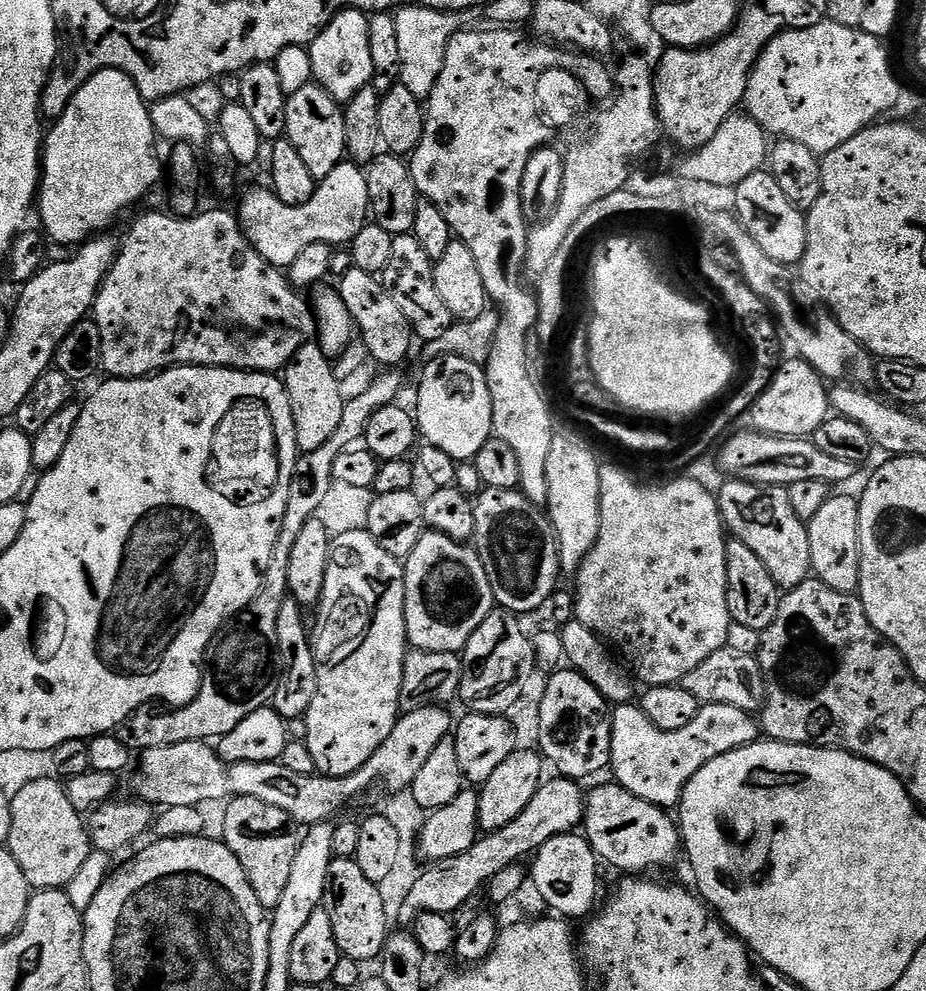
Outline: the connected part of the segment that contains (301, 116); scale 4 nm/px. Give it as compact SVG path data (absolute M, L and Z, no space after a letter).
M318 83L302 86L294 95L284 101L286 110L286 130L284 136L292 143L294 150L306 162L310 174L322 181L336 166L346 160L346 122L341 101L335 100L330 93Z

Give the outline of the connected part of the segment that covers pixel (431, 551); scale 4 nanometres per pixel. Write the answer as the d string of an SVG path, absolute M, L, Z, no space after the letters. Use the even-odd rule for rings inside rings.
M428 530L425 531L422 538L418 538L418 546L414 546L414 550L403 561L403 565L404 585L406 586L406 628L408 630L409 645L421 652L463 653L464 647L470 642L470 638L474 634L474 630L478 630L478 626L482 626L482 622L486 622L486 618L497 607L496 596L492 593L490 578L486 574L486 566L482 562L479 552L476 551L475 547L469 546L467 543L450 538L441 532Z

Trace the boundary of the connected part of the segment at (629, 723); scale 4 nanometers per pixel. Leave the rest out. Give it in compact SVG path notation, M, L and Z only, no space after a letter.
M617 704L611 709L612 714L612 762L610 772L613 772L615 783L621 784L626 791L642 798L659 808L672 810L677 807L684 793L688 780L706 766L714 758L726 754L730 750L740 748L744 744L755 744L761 739L762 729L757 717L746 710L738 710L738 706L722 706L721 704L706 704L700 713L690 722L690 726L682 726L682 730L662 730L646 718L643 707L631 704Z

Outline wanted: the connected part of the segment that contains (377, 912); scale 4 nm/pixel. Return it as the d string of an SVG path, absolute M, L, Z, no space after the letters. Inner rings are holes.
M354 858L333 859L328 871L326 911L330 914L334 938L343 955L367 962L375 961L383 953L390 935L390 917L386 914L378 885L362 874L362 866L358 866Z

